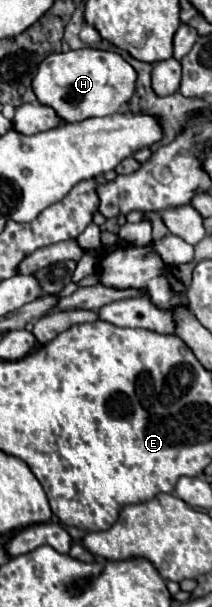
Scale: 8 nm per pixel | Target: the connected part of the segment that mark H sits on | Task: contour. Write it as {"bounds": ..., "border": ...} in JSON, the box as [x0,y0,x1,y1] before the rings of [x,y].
{"bounds":[32,48,136,122],"border":[[[80,48],[60,54],[50,54],[32,80],[32,90],[40,104],[52,106],[64,122],[80,122],[92,116],[116,114],[134,94],[136,72],[118,54]]]}

